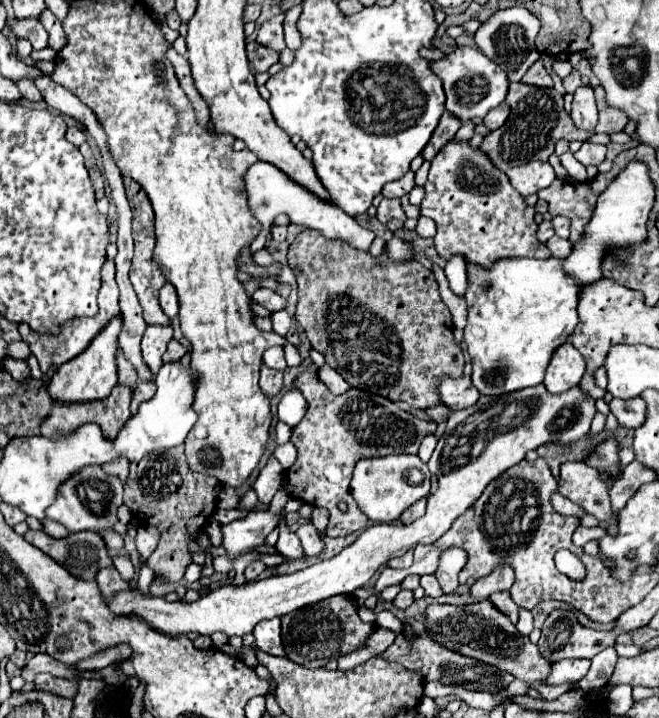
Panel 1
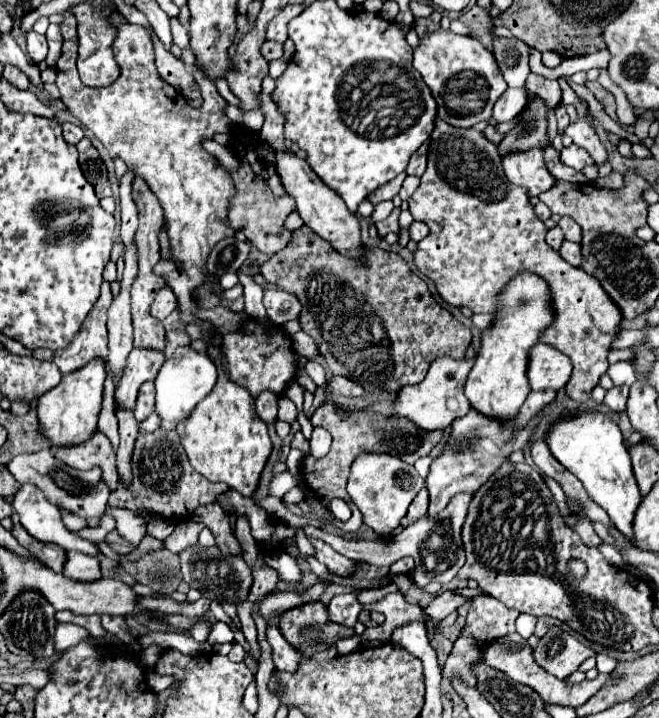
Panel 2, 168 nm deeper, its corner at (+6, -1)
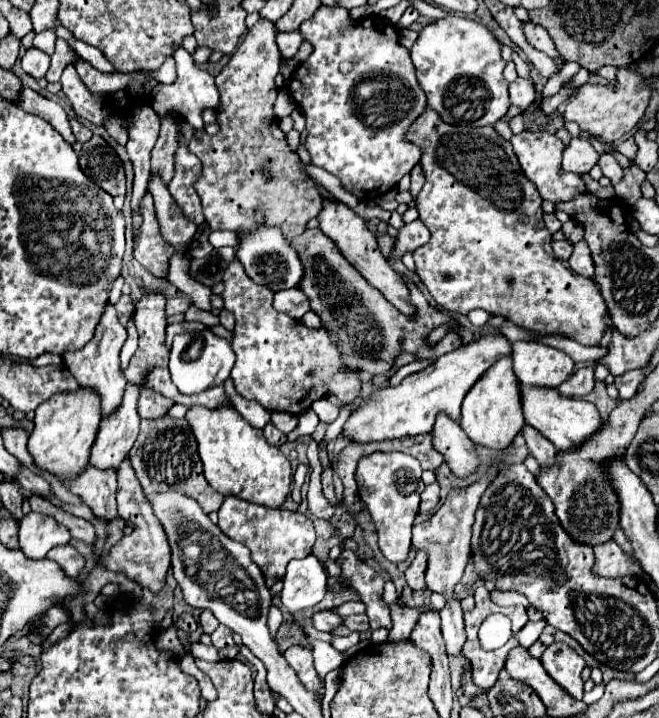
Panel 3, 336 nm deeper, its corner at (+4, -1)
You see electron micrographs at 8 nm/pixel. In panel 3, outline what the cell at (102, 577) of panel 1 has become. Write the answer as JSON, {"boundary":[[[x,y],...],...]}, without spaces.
{"boundary":[[[73,545],[53,547],[53,551],[49,551],[47,557],[53,559],[53,561],[57,561],[65,569],[65,573],[69,577],[79,577],[81,571],[85,569],[85,557]]]}

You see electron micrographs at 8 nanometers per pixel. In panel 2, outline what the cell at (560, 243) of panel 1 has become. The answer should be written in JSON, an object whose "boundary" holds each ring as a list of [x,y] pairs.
{"boundary":[[[565,241],[565,243],[561,245],[561,249],[559,249],[559,255],[561,255],[569,265],[573,265],[573,267],[579,267],[579,263],[581,263],[581,247],[579,247],[579,243]]]}

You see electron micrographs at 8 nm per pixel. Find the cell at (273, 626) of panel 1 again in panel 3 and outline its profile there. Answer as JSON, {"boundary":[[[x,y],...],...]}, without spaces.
{"boundary":[[[293,645],[289,647],[283,657],[287,659],[289,667],[299,675],[301,683],[309,689],[309,691],[319,691],[323,693],[323,683],[317,677],[317,671],[313,667],[313,657],[311,657],[311,649],[301,647],[301,645]]]}

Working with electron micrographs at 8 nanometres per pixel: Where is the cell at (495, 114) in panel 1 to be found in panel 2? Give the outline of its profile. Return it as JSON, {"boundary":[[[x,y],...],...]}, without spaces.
{"boundary":[[[519,87],[519,89],[507,89],[499,101],[495,103],[495,109],[493,109],[493,119],[497,123],[503,123],[503,121],[511,121],[513,117],[521,115],[523,113],[523,107],[527,107],[527,99],[531,97],[531,93],[527,91],[527,87]]]}

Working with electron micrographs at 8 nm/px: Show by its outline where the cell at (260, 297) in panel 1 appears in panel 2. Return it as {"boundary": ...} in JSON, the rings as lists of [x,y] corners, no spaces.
{"boundary":[[[265,289],[265,309],[273,323],[281,325],[291,319],[297,319],[301,313],[301,303],[293,293],[281,289]]]}

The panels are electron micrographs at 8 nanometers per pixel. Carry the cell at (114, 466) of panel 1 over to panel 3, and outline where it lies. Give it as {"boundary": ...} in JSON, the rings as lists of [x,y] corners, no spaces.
{"boundary":[[[133,319],[128,321],[126,328],[128,337],[121,349],[119,356],[120,367],[122,371],[124,371],[128,367],[130,359],[138,347],[138,338],[139,338]]]}

